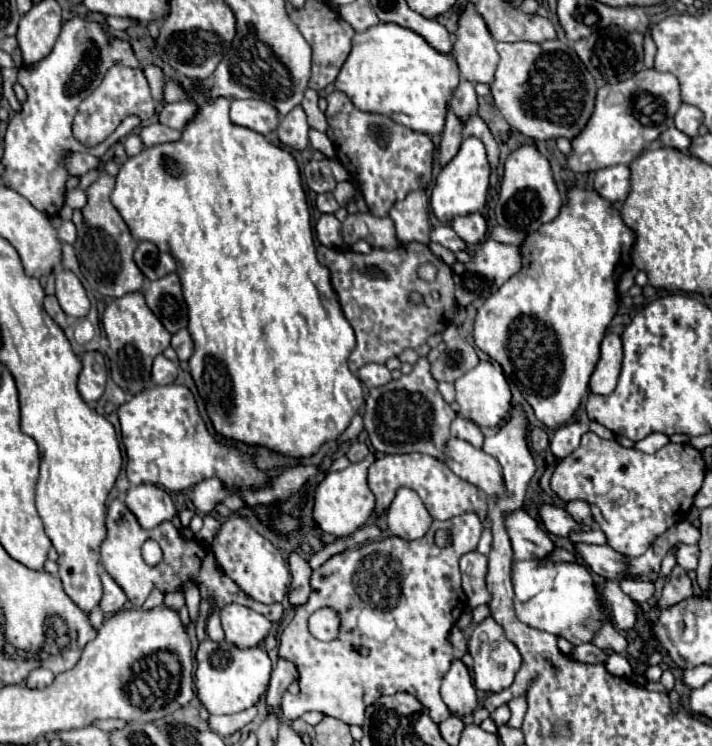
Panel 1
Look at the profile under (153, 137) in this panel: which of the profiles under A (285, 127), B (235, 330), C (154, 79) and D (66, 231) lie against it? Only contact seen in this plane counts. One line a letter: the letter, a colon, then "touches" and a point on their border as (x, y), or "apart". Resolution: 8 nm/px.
A: apart
B: touches (166, 142)
C: apart
D: apart

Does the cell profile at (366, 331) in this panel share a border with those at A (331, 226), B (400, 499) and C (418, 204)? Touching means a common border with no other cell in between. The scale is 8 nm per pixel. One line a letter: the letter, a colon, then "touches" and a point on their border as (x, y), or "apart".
A: touches (331, 247)
B: apart
C: touches (415, 241)

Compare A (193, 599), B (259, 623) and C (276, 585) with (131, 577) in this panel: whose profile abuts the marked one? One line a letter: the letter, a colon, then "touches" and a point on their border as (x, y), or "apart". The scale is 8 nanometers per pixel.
A: touches (195, 584)
B: touches (248, 607)
C: touches (236, 582)

